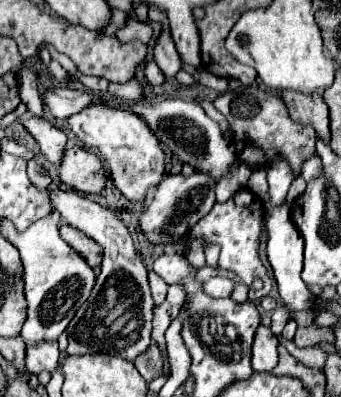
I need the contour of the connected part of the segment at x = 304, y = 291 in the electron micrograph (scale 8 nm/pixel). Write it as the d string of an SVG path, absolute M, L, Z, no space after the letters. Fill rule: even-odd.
M268 195L264 197L266 201L266 231L268 231L268 261L272 265L272 271L274 271L274 277L276 277L276 283L278 283L278 289L280 289L280 297L286 305L286 309L290 311L290 321L288 325L284 327L282 335L286 339L292 339L294 337L294 331L296 331L296 319L294 315L298 311L306 311L306 309L312 309L314 307L314 295L310 293L310 289L304 285L304 281L300 279L300 271L302 271L302 251L304 251L304 241L298 233L298 229L294 227L292 223L292 217L290 217L290 207L284 203L282 207L272 207L268 203Z

